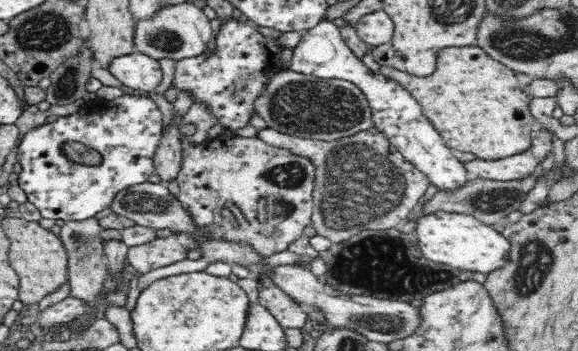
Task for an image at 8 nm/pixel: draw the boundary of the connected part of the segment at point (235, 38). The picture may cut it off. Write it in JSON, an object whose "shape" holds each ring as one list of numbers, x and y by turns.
{"shape":[[229,20,216,37,216,49,212,55,205,53,199,57,179,59,173,84,178,91,194,93,195,101,210,105,225,129,245,127,249,115,254,113,254,99,262,90,267,76,278,70,281,48,274,38,265,38,255,30,249,21]]}

